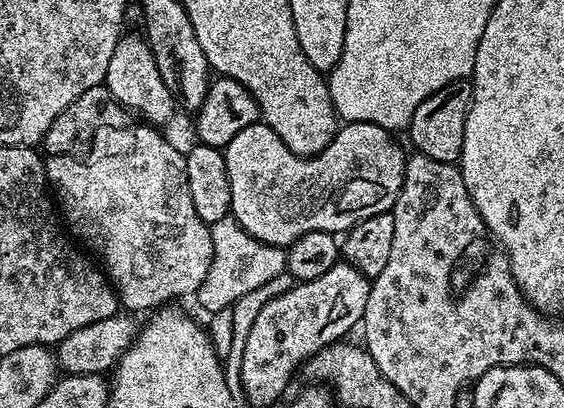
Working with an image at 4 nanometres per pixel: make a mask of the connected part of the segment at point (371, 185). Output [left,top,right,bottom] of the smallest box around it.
[223,122,407,248]

